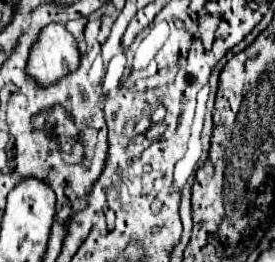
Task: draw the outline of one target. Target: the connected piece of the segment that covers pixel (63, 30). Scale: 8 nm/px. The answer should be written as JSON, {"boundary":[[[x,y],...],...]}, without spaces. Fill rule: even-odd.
{"boundary":[[[49,23],[41,29],[29,51],[25,73],[39,87],[47,89],[73,73],[81,63],[81,51],[65,23]]]}

